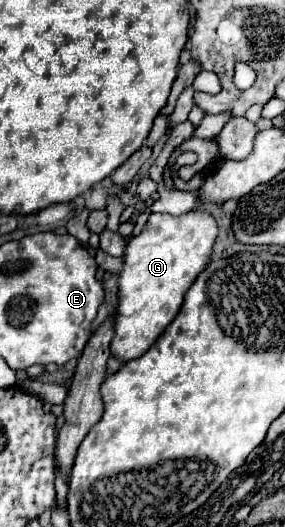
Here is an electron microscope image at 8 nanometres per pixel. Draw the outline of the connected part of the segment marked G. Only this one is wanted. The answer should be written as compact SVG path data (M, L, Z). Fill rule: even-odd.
M205 210L181 216L151 214L125 250L125 266L119 272L119 302L111 352L121 362L139 358L163 334L177 316L183 298L195 278L205 270L217 240L217 220Z

